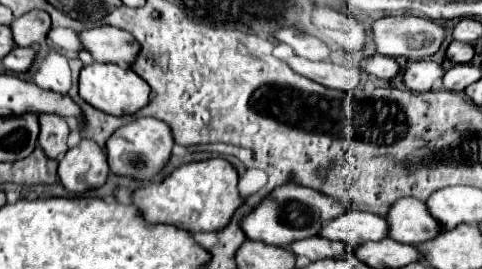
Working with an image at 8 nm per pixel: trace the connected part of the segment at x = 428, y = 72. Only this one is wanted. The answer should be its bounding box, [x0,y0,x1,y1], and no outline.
[403,61,445,93]

